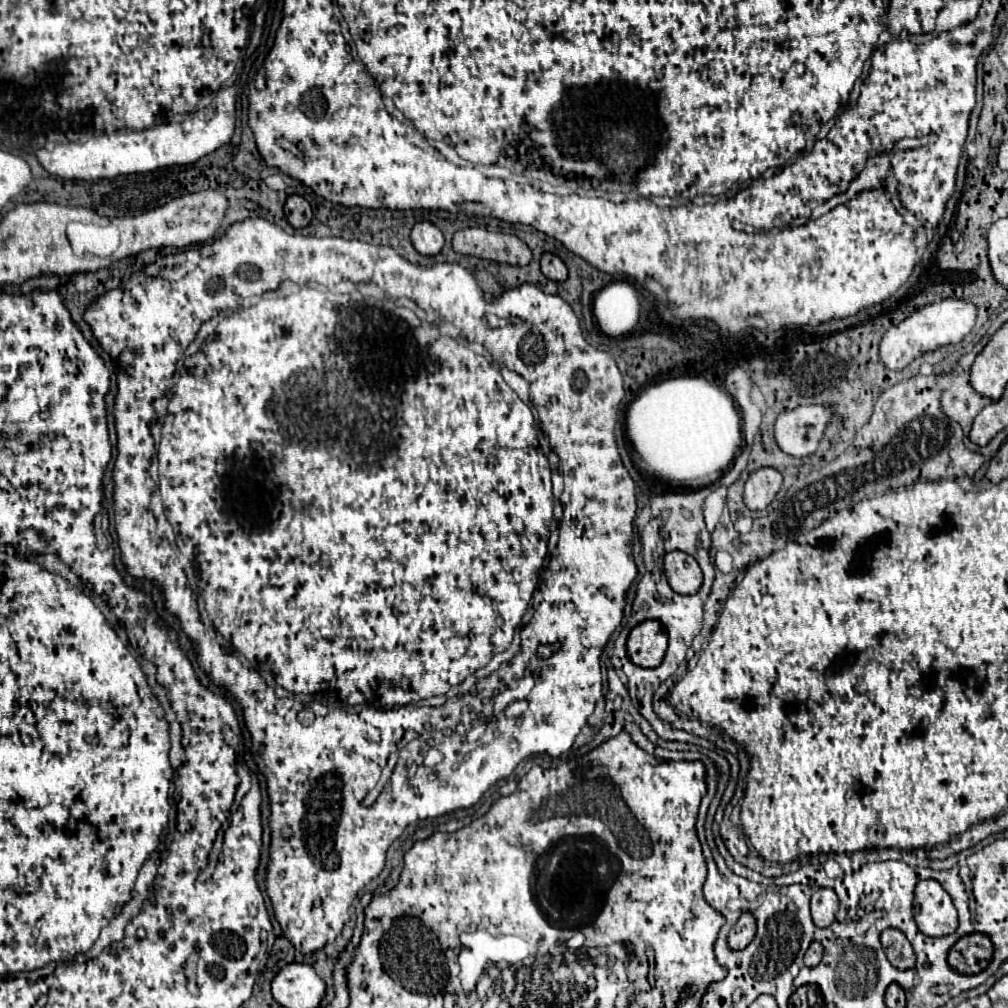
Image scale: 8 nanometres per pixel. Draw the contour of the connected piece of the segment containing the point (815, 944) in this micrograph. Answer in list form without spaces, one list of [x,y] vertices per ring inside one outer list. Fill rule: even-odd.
[[[812,941],[810,947],[808,947],[808,951],[806,951],[806,955],[804,955],[804,963],[808,967],[816,967],[822,961],[822,951],[824,951],[822,943],[820,941]]]

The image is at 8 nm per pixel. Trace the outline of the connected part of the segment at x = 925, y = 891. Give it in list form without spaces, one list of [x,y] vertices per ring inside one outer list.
[[[934,879],[920,881],[914,889],[914,901],[920,903],[916,925],[924,935],[944,937],[956,931],[958,927],[956,907],[938,881]]]

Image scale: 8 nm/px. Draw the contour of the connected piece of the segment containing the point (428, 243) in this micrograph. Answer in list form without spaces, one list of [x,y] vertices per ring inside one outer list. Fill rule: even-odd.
[[[430,221],[416,223],[412,227],[410,239],[412,239],[412,245],[416,247],[416,251],[422,255],[436,255],[436,253],[440,253],[442,245],[444,245],[442,231]]]

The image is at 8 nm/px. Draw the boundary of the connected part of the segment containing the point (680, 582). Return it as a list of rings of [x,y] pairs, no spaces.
[[[670,551],[664,557],[664,573],[670,587],[680,595],[694,595],[702,585],[702,569],[698,561],[682,551]]]

